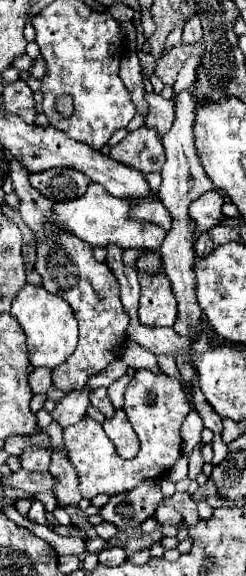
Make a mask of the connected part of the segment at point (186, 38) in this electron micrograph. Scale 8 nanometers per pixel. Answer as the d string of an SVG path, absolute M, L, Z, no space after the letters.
M193 16L193 18L185 24L185 28L183 28L183 42L185 42L185 44L195 44L195 42L201 40L201 36L203 36L201 22L199 22L197 16Z

